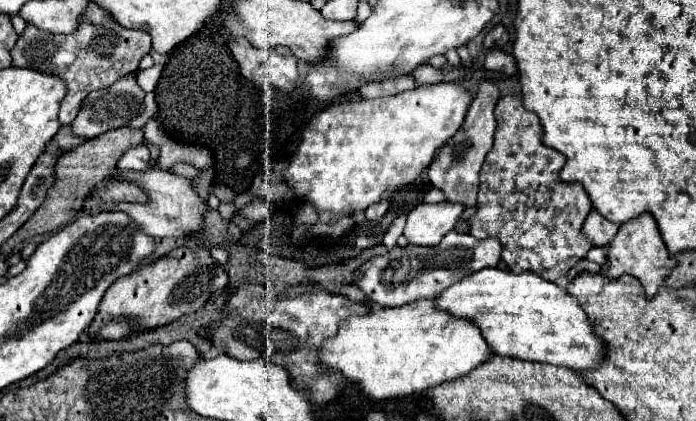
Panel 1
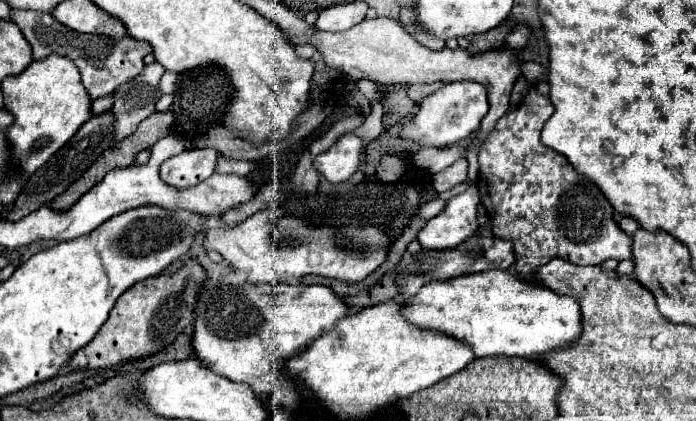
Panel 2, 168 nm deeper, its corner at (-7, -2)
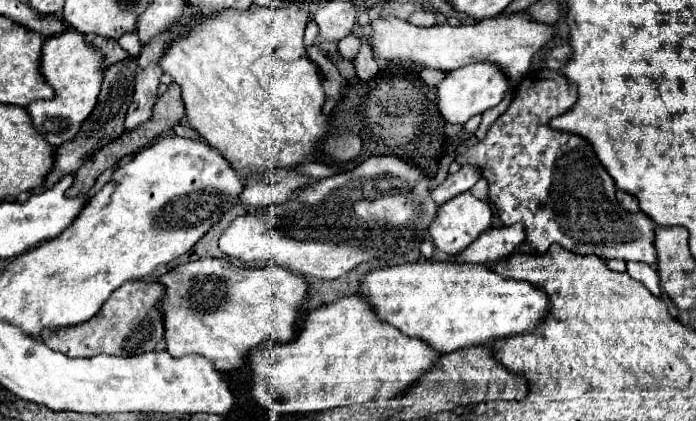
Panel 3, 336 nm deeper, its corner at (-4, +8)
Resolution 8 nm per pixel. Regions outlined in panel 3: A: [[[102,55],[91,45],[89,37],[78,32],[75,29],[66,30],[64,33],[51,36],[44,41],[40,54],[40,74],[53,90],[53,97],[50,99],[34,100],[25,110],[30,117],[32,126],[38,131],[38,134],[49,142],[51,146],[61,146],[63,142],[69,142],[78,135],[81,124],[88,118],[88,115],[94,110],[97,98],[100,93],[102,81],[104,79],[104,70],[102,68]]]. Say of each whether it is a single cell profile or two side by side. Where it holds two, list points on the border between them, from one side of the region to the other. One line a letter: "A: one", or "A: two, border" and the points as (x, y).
A: one

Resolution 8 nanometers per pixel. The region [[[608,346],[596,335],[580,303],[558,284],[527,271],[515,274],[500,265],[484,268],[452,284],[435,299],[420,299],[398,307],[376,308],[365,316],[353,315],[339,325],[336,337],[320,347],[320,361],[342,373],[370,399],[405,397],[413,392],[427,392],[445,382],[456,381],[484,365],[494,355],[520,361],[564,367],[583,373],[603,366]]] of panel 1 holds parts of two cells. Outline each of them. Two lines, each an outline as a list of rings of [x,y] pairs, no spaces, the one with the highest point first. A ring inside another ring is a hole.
[[[502,265],[484,268],[469,274],[460,282],[452,284],[435,299],[436,307],[439,310],[447,310],[458,317],[470,318],[474,321],[476,327],[483,332],[486,342],[494,351],[494,355],[564,367],[578,373],[604,365],[608,346],[602,337],[596,335],[592,323],[580,303],[565,288],[561,288],[549,280],[544,280],[532,271],[515,274]]]
[[[420,299],[398,307],[376,308],[365,316],[353,315],[345,318],[339,325],[336,337],[324,341],[320,347],[320,361],[328,368],[342,373],[370,399],[405,397],[413,392],[427,392],[445,382],[456,381],[471,370],[484,365],[494,357],[494,351],[470,318],[458,317],[447,310],[436,307],[436,299]]]

